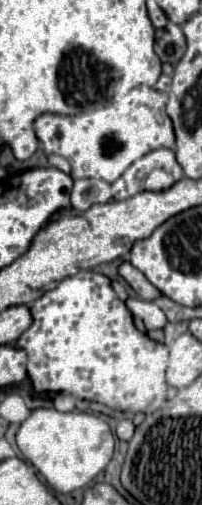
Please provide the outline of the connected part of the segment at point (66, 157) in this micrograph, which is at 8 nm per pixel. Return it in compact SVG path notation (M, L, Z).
M138 85L118 101L96 111L80 115L44 113L34 121L34 131L52 167L64 171L72 179L96 177L106 183L114 183L148 151L158 147L174 149L174 129L164 109L166 101L166 93L148 85Z

